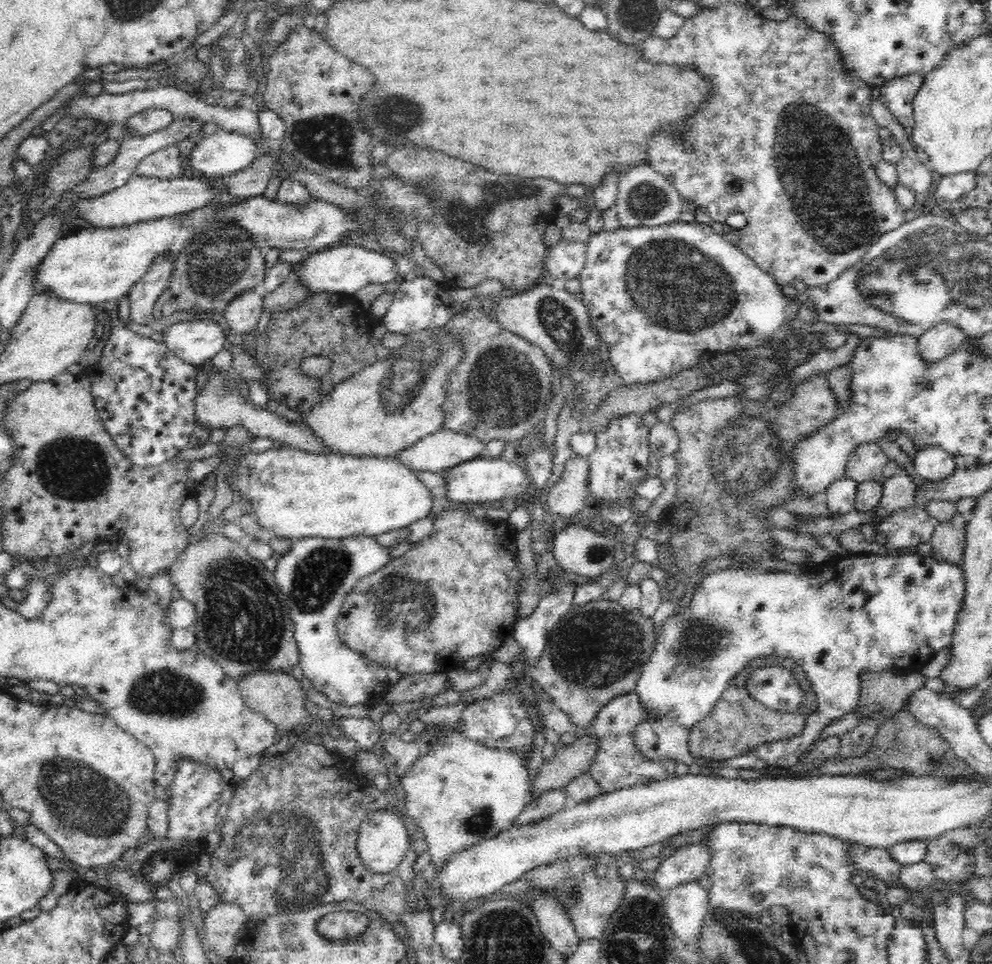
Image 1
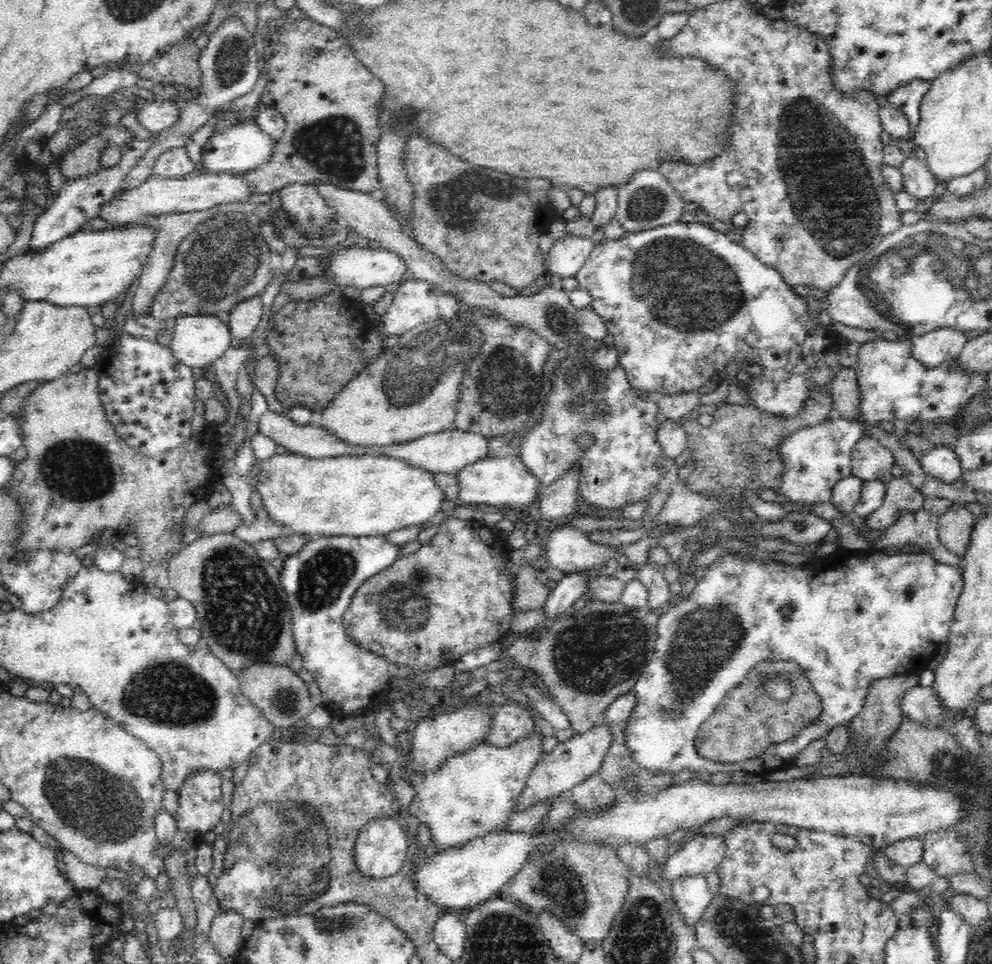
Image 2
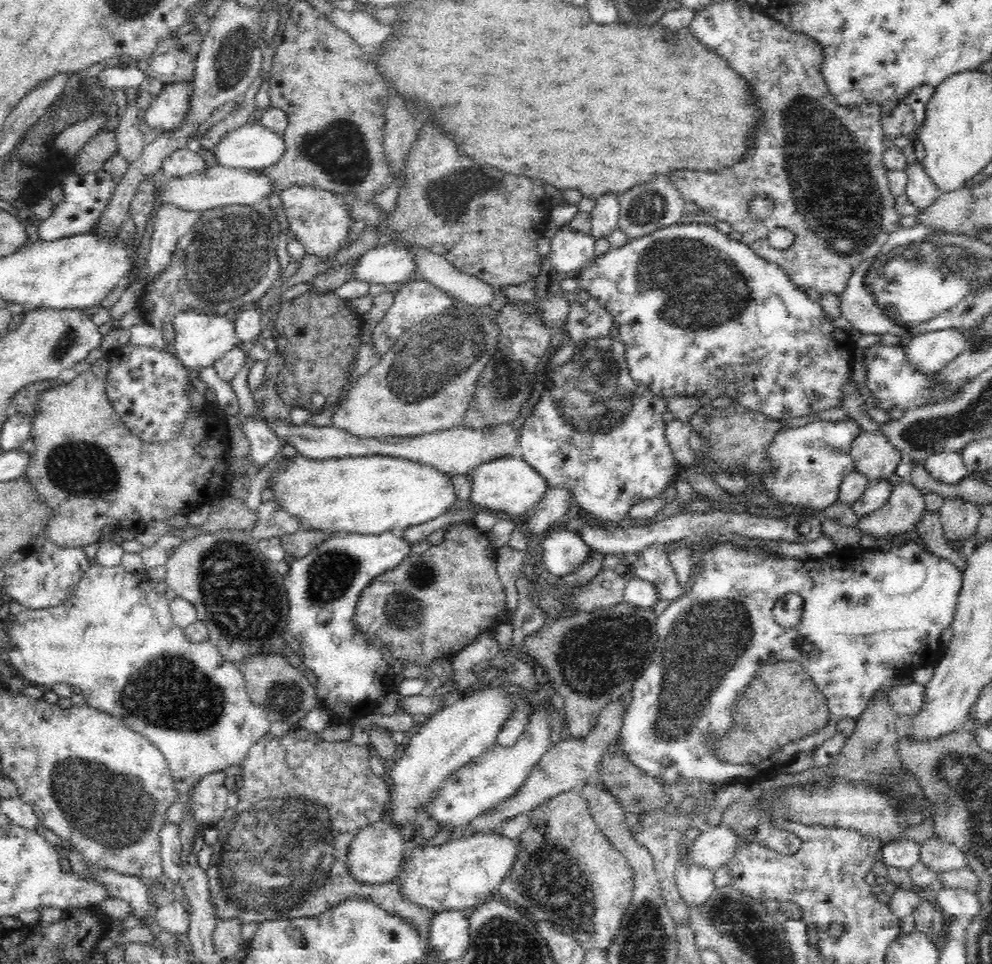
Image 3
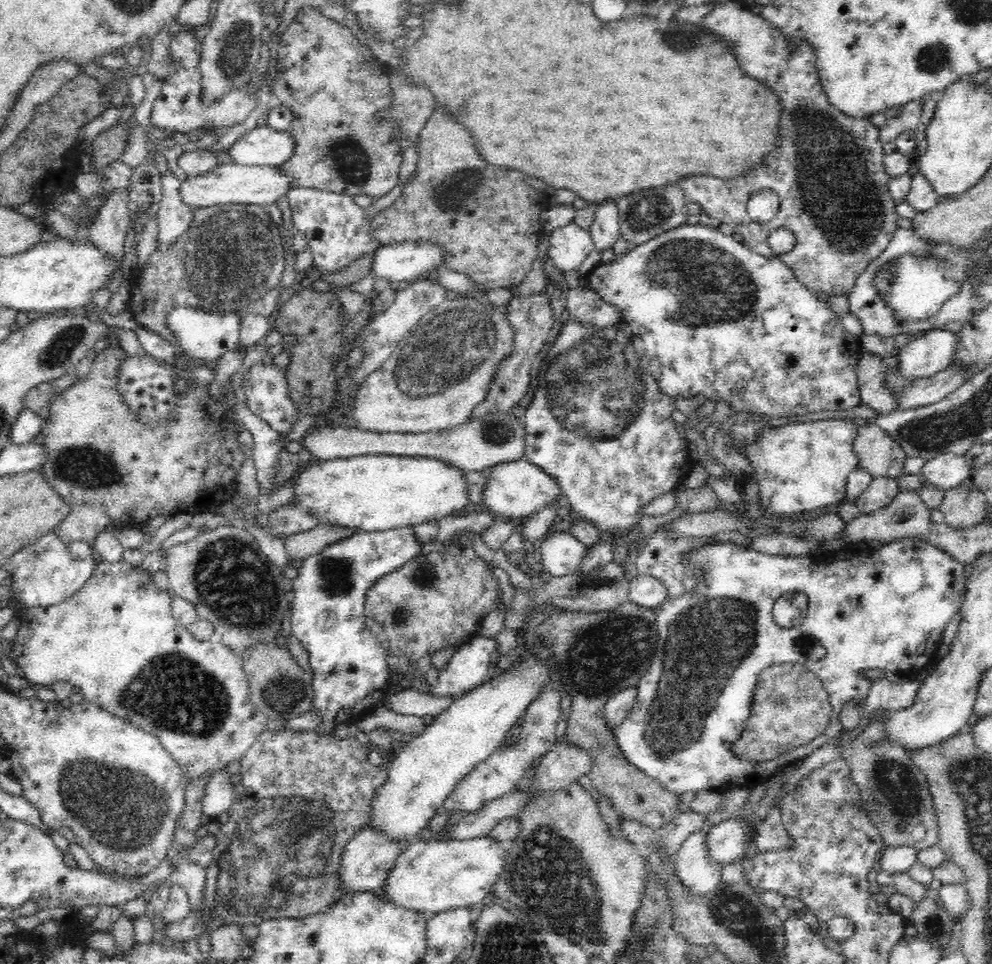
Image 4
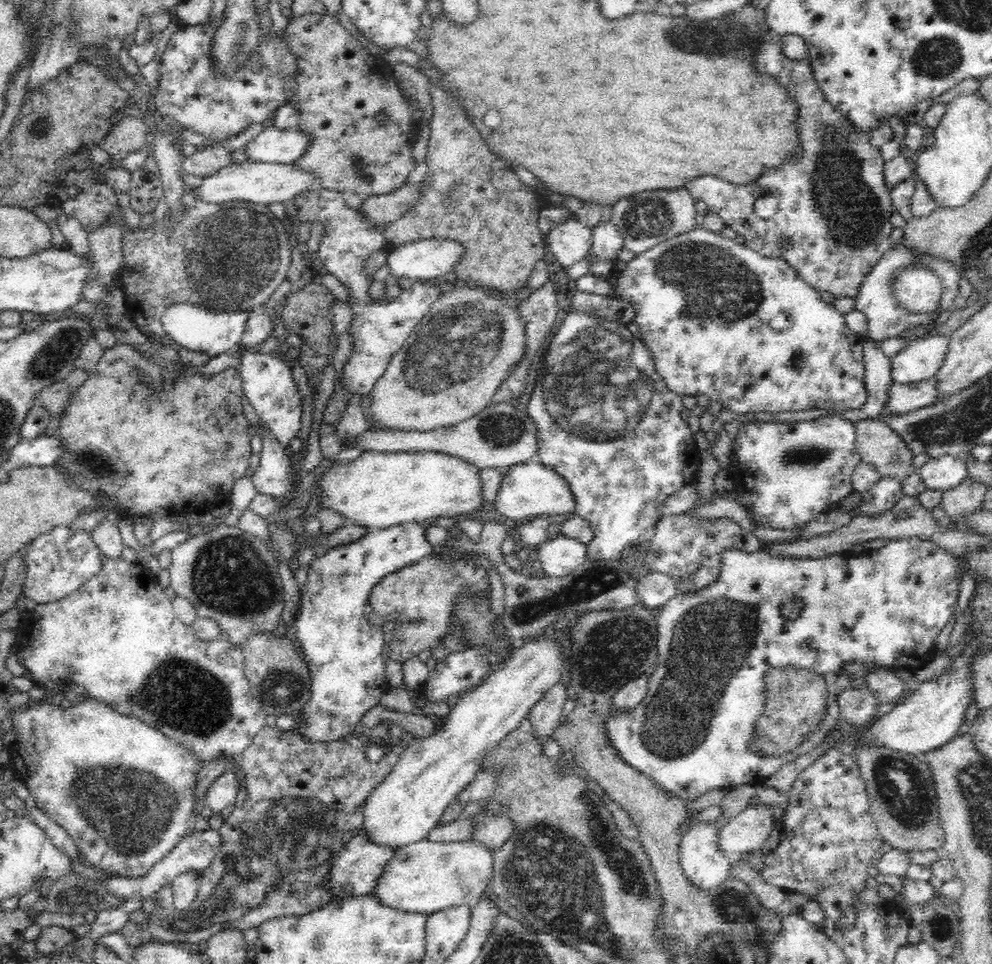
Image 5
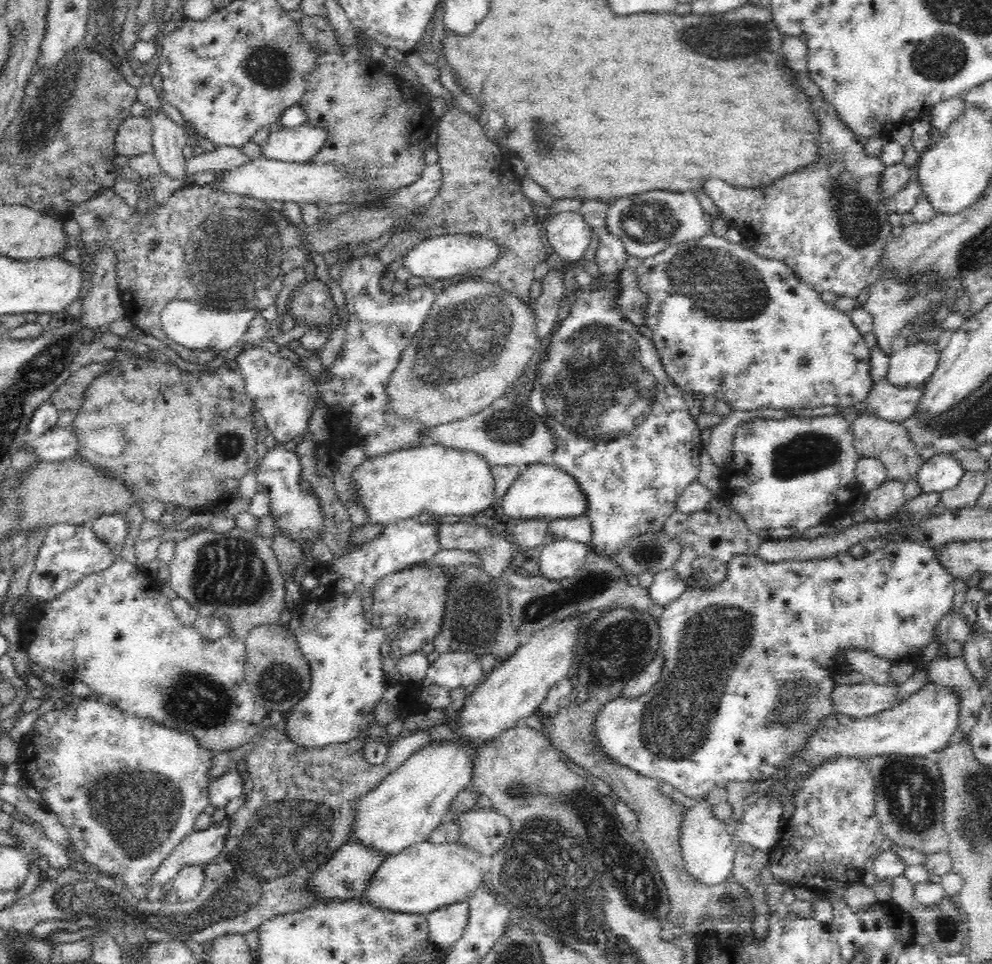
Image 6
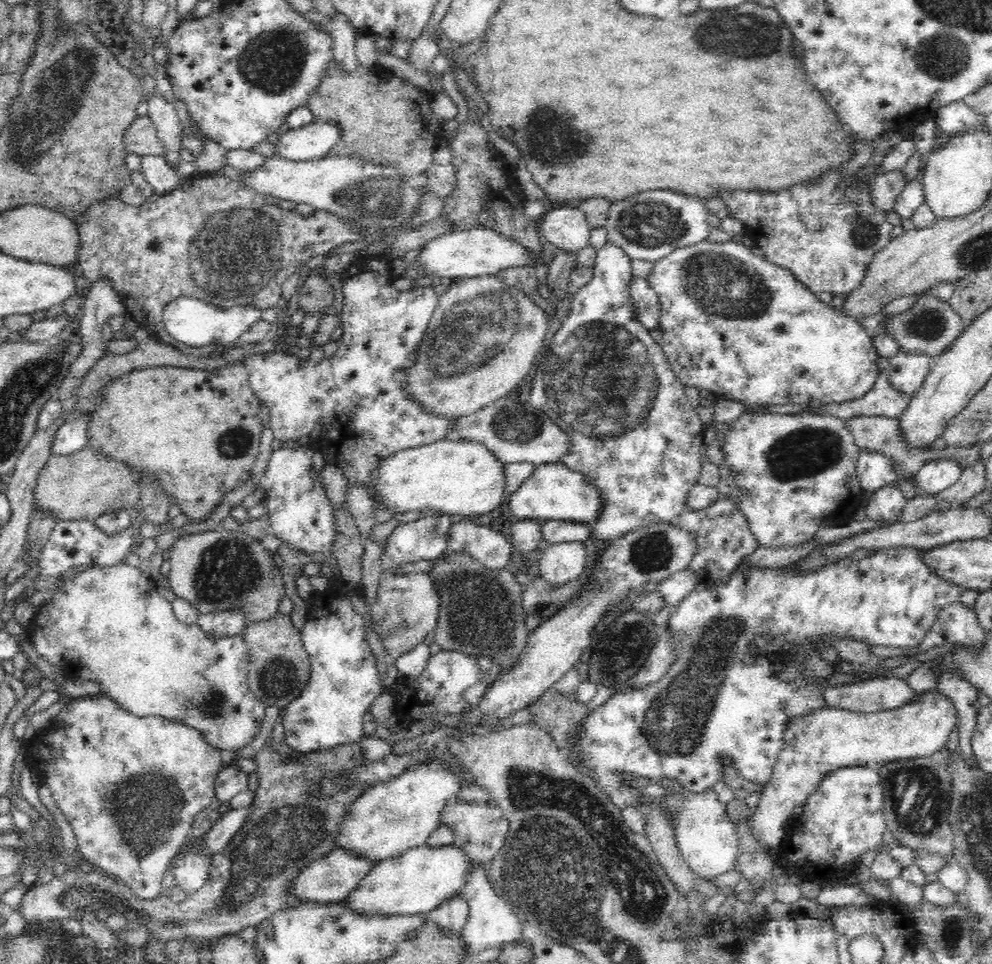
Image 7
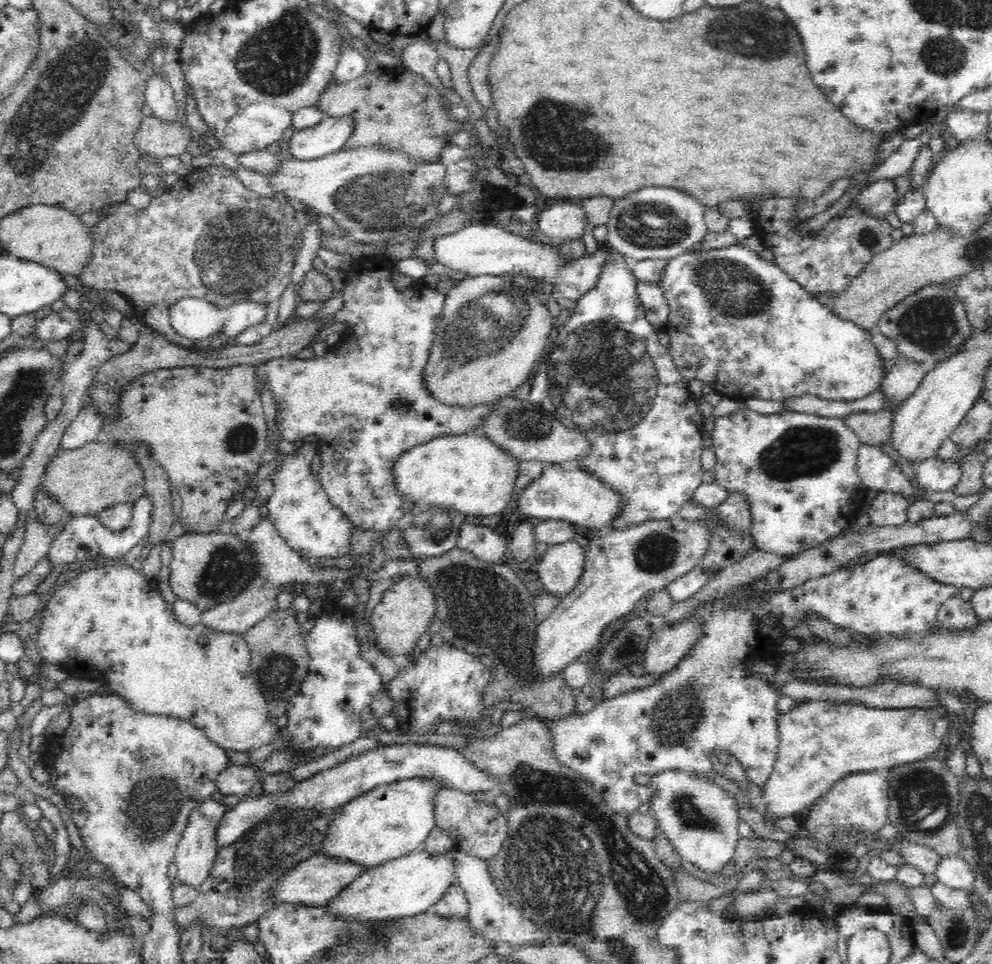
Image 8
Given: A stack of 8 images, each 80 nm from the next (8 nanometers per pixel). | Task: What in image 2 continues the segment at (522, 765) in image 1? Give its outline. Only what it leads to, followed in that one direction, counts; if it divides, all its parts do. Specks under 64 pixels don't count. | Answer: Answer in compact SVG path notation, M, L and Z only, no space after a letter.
M532 730L509 747L480 744L464 756L450 758L450 762L442 764L442 768L438 772L434 772L426 778L421 778L421 776L412 778L410 784L414 787L416 794L410 803L409 811L432 829L432 840L439 850L462 844L464 841L472 840L477 836L484 836L494 830L505 829L507 818L514 814L516 798L524 790L532 769L544 754L544 737L542 732Z

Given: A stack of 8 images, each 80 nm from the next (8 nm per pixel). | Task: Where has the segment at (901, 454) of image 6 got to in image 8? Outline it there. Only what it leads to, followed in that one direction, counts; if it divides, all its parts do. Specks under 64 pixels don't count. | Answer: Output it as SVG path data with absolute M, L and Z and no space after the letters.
M892 410L854 411L843 419L848 428L858 433L861 443L882 446L890 438Z

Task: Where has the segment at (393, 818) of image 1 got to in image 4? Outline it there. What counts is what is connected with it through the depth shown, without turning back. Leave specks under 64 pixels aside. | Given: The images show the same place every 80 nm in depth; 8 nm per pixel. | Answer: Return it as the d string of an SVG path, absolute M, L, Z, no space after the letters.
M369 825L362 828L356 836L353 836L347 842L339 860L339 880L341 880L343 894L346 895L348 892L357 894L358 892L376 893L381 891L387 874L390 872L396 858L398 858L400 851L398 842L385 838L385 834L379 834L377 830Z

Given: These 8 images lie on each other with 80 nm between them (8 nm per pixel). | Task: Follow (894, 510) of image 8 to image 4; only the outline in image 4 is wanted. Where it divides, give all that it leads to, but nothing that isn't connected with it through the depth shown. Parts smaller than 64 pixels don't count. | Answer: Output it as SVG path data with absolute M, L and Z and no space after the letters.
M875 477L874 482L854 500L861 513L870 514L886 508L899 494L898 480L890 477Z

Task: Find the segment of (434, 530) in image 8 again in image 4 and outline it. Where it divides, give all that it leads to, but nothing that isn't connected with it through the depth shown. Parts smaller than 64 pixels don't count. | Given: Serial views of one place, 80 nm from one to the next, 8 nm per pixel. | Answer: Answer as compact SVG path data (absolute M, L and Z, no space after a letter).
M413 526L376 532L359 531L351 538L328 546L321 554L302 560L298 576L289 582L294 594L291 630L309 656L313 677L310 711L319 720L316 730L319 734L331 734L342 724L356 723L372 708L383 704L384 694L392 686L392 672L386 664L387 646L384 640L376 638L376 634L372 634L366 625L367 593L380 578L423 555L422 544Z

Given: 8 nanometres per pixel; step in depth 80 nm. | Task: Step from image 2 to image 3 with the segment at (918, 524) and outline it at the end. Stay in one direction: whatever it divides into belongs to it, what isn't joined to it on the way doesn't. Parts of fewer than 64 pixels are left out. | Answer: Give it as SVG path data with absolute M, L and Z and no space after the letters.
M926 511L922 516L921 526L917 529L916 534L931 552L952 561L964 572L968 567L967 558L948 547L940 517L937 512Z

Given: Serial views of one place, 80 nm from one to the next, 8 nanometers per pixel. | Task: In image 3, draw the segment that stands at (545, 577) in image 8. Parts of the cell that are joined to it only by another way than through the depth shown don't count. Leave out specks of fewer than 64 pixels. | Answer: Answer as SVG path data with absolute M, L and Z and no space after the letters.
M573 530L550 532L544 538L542 548L546 571L558 578L568 577L575 572L593 552L580 538L580 534Z

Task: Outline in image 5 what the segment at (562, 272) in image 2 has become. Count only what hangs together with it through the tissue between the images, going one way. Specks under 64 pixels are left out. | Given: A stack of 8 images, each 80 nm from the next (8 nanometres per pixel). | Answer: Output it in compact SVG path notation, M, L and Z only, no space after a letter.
M570 212L546 233L546 241L553 256L568 267L588 256L593 245L592 236L593 229Z

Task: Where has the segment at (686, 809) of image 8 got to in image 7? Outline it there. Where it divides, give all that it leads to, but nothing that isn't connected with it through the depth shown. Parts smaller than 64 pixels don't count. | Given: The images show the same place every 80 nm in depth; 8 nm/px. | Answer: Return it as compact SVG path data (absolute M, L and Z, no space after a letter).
M663 776L659 784L664 788L664 795L657 805L669 816L676 846L692 871L704 880L712 880L733 870L738 854L738 832L736 822L728 814L727 802L720 800L712 787L702 792L692 791L681 780L669 776Z

